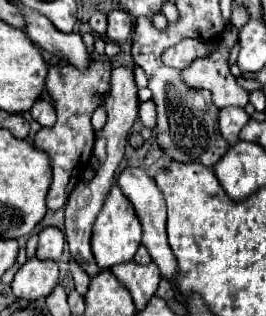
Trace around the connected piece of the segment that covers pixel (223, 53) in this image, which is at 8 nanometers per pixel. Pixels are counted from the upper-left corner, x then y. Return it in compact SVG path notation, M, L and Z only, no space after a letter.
M223 44L209 58L195 60L181 74L185 84L191 88L209 90L217 108L245 108L249 102L249 92L237 84L235 76L229 70L229 48Z

